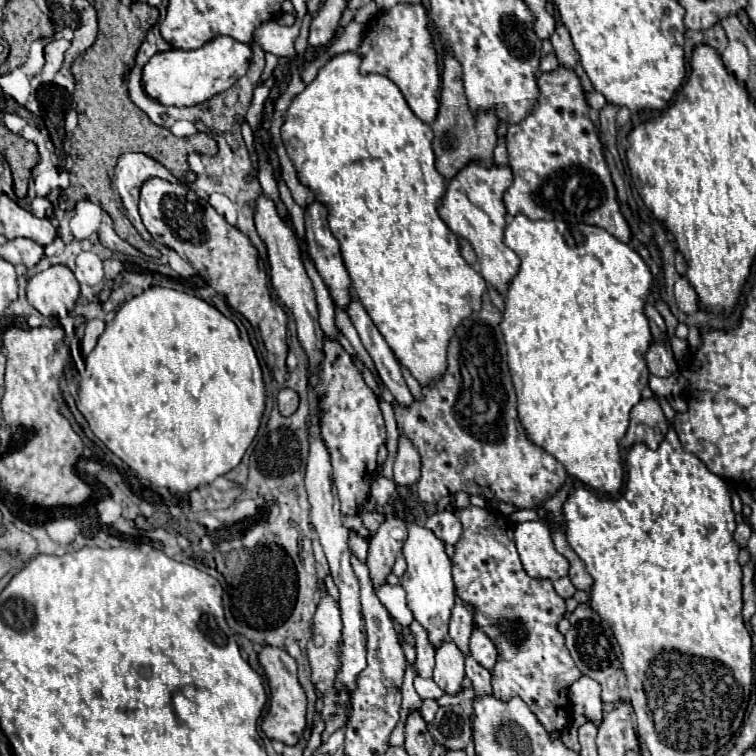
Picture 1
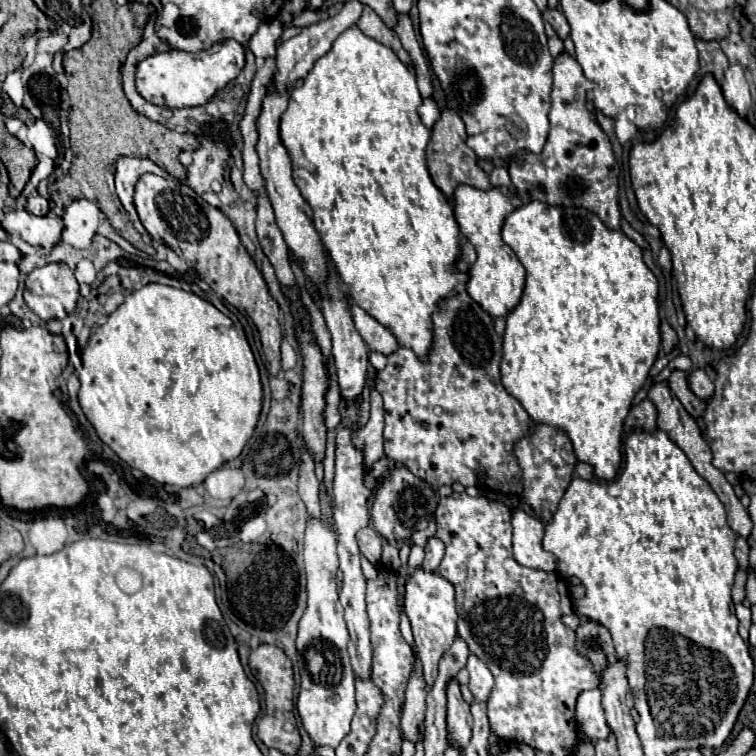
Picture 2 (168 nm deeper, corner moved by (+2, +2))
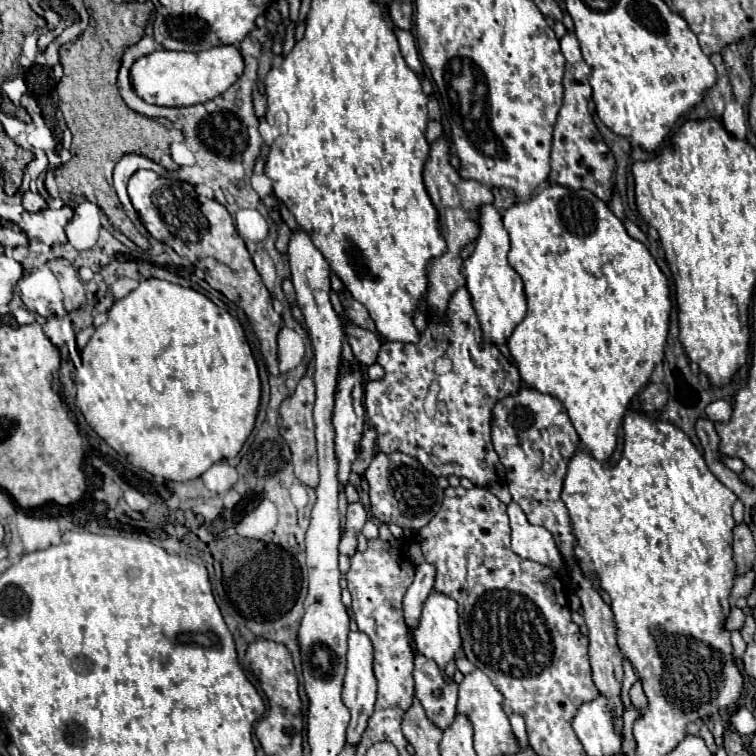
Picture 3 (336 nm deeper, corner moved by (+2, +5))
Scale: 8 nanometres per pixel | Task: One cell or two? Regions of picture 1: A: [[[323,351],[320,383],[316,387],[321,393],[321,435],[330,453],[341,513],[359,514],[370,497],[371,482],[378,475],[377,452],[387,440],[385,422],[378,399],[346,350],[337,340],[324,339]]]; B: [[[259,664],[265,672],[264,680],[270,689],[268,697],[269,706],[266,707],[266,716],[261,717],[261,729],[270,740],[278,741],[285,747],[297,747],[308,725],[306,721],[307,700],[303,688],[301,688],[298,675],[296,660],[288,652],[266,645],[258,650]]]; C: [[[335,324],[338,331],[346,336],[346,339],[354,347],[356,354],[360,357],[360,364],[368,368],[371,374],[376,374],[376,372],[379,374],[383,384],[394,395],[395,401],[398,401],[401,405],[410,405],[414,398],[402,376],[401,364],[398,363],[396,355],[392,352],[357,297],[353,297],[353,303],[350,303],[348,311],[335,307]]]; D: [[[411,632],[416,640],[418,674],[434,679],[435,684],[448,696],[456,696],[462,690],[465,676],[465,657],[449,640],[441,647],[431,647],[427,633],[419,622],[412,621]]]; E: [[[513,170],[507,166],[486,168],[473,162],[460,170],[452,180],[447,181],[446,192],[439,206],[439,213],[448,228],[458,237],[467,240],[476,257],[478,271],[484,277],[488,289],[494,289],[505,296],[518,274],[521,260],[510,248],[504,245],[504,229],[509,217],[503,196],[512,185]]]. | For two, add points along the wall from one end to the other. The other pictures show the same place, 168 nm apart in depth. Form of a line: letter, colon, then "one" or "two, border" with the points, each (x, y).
A: one
B: one
C: two, border (348, 311), (349, 320), (357, 331), (361, 344), (370, 356), (377, 371)
D: two, border (435, 649), (434, 667), (432, 670), (433, 678)
E: one

